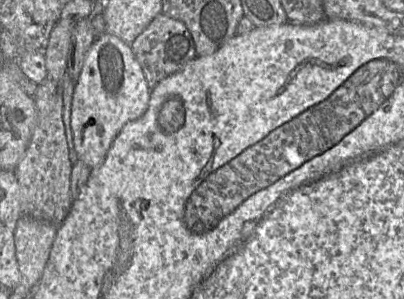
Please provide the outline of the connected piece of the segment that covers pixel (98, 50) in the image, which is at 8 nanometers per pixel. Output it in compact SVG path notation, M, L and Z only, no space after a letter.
M108 32L98 36L85 57L72 99L71 128L79 160L90 169L101 166L123 126L147 111L150 95L131 45Z

